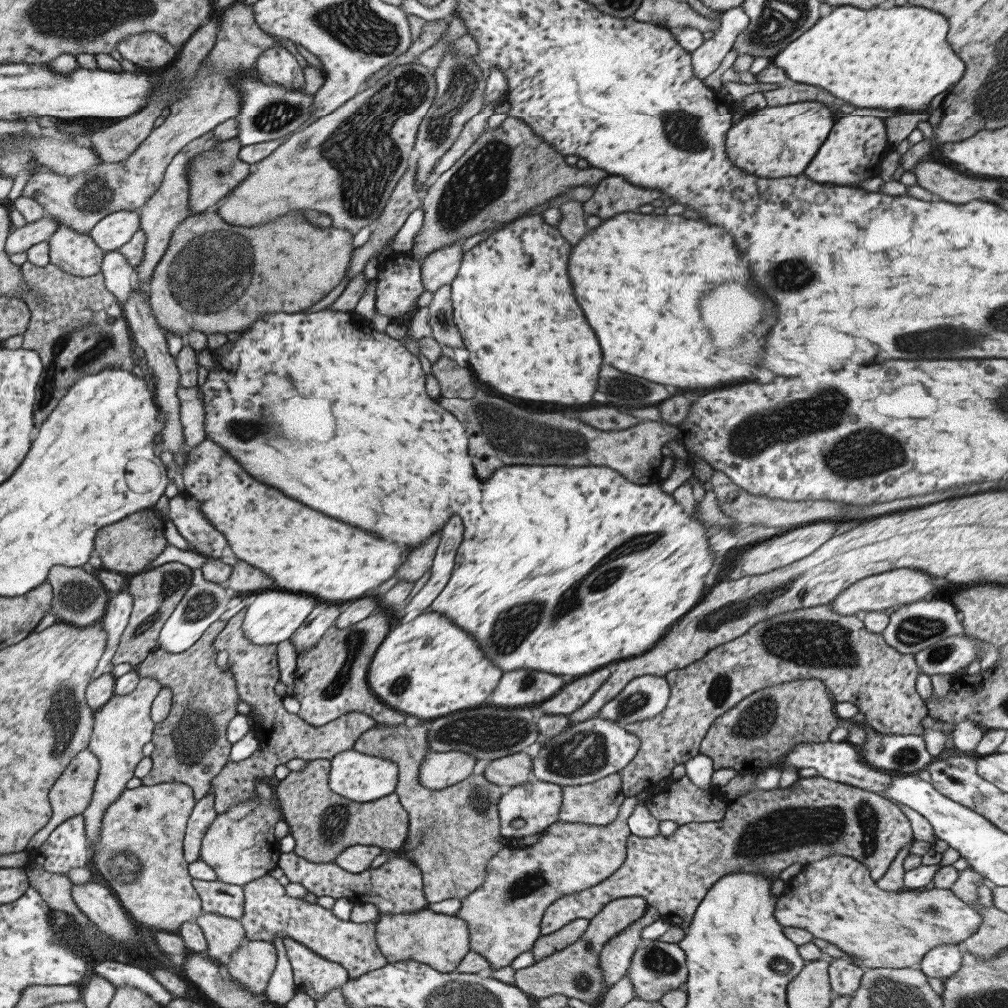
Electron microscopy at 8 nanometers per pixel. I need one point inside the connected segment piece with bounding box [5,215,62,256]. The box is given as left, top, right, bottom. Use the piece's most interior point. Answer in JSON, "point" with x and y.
{"point":[20,240]}

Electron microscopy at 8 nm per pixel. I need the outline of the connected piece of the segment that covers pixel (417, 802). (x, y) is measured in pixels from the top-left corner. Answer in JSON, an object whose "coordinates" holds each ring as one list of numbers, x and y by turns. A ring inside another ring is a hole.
{"coordinates":[[429,721,408,727,374,726,363,732,353,748,367,755,382,757,395,762,399,768,395,793,409,816,409,837,402,849,382,850,389,859,406,858,422,872,423,890,429,905,444,899,462,900,486,880,486,866,494,854,503,850,504,836,500,832,497,804,505,788,492,784,481,774,473,773,458,785,442,790,432,790,420,784,418,773,421,762,430,753,427,743]]}

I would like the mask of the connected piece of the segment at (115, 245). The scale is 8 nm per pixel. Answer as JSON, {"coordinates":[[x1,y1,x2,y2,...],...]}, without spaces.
{"coordinates":[[121,210,99,220,89,232,92,240,105,252,118,250,140,229,139,210]]}

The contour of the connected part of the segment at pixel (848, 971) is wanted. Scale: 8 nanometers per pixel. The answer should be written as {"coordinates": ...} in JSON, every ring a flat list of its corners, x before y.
{"coordinates":[[848,956,840,958,828,958,829,980,834,994,851,997,858,987,864,975,864,968,851,962]]}

